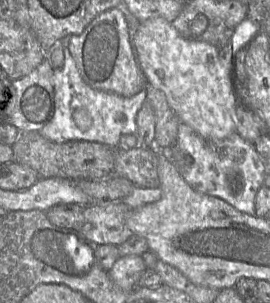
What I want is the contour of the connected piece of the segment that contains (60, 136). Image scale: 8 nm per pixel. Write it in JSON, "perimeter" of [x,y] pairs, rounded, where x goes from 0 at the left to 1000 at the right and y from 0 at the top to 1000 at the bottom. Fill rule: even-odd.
{"perimeter":[[[256,122],[222,132],[233,149],[237,211],[222,228],[196,231],[200,281],[200,376],[178,409],[144,439],[170,459],[204,472],[259,465],[330,465],[437,488],[456,446],[507,449],[507,376],[544,330],[544,297],[526,294],[489,320],[456,320],[422,307],[367,300],[333,287],[300,254],[281,208],[252,158]],[[285,356],[319,363],[341,399],[326,429],[300,429],[270,393]]]}

